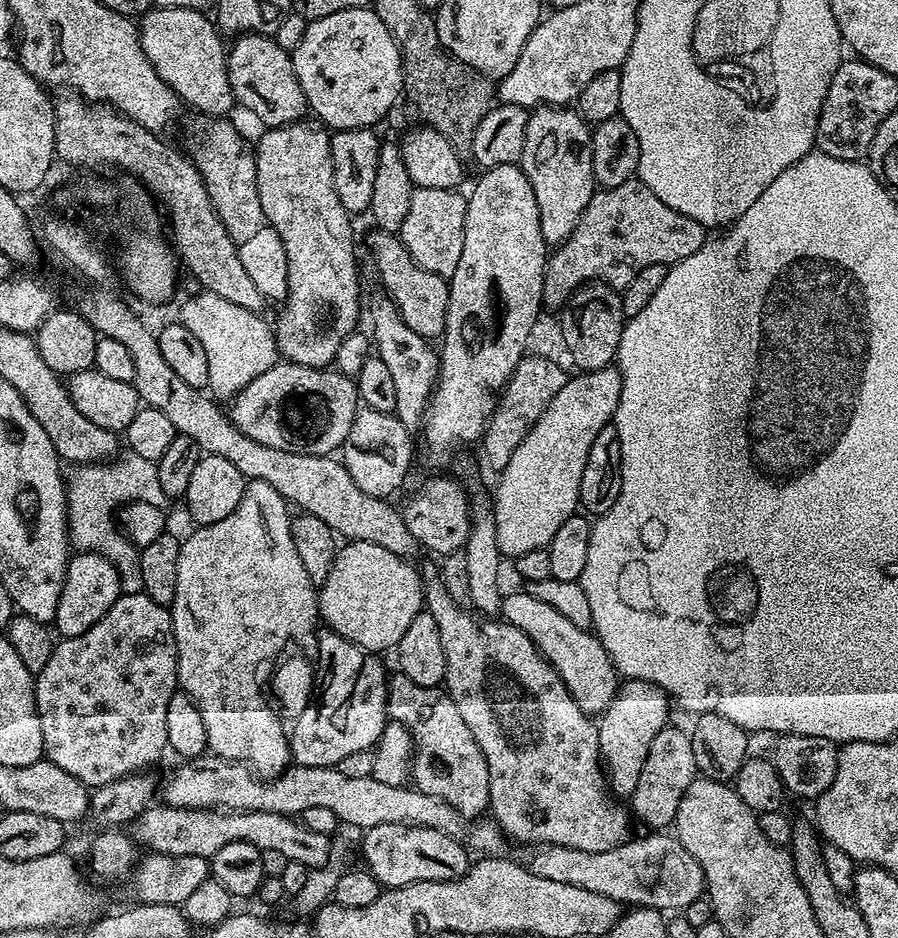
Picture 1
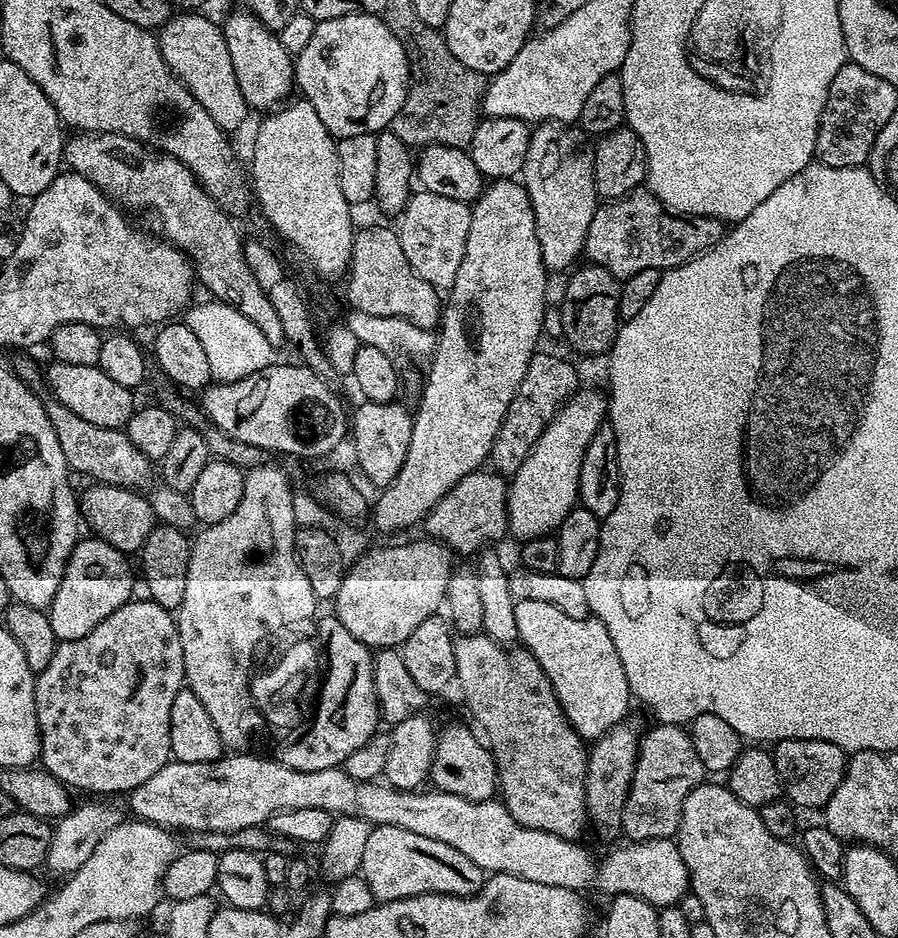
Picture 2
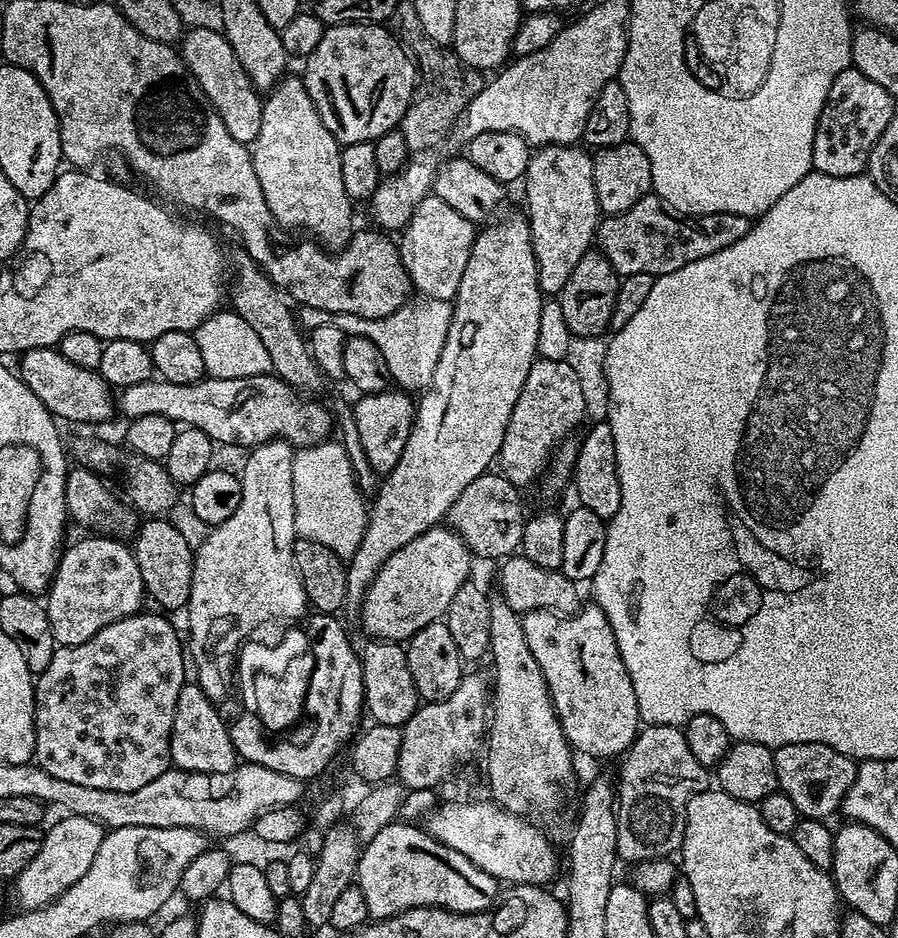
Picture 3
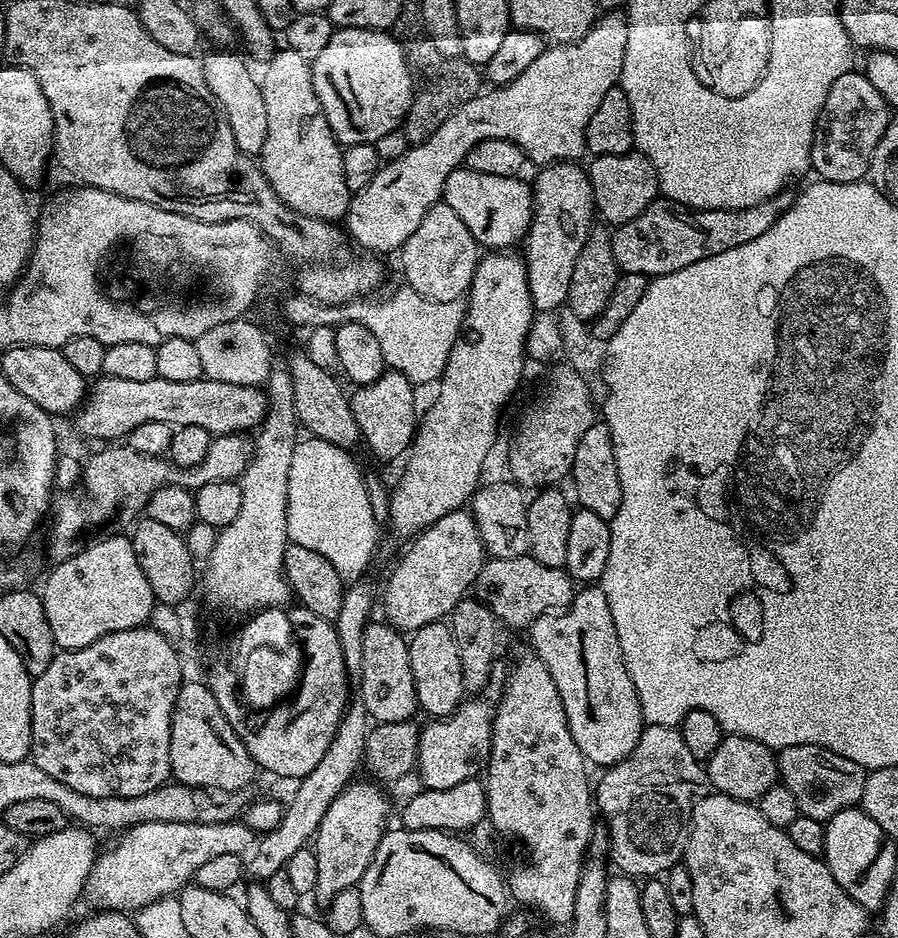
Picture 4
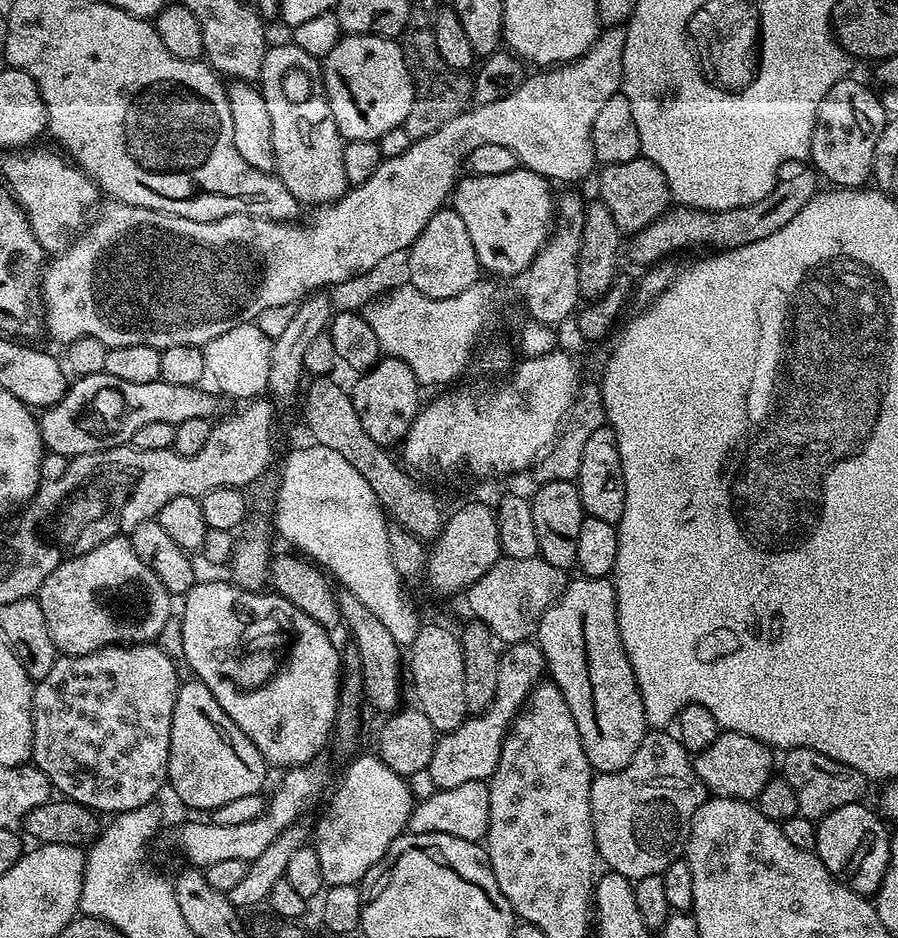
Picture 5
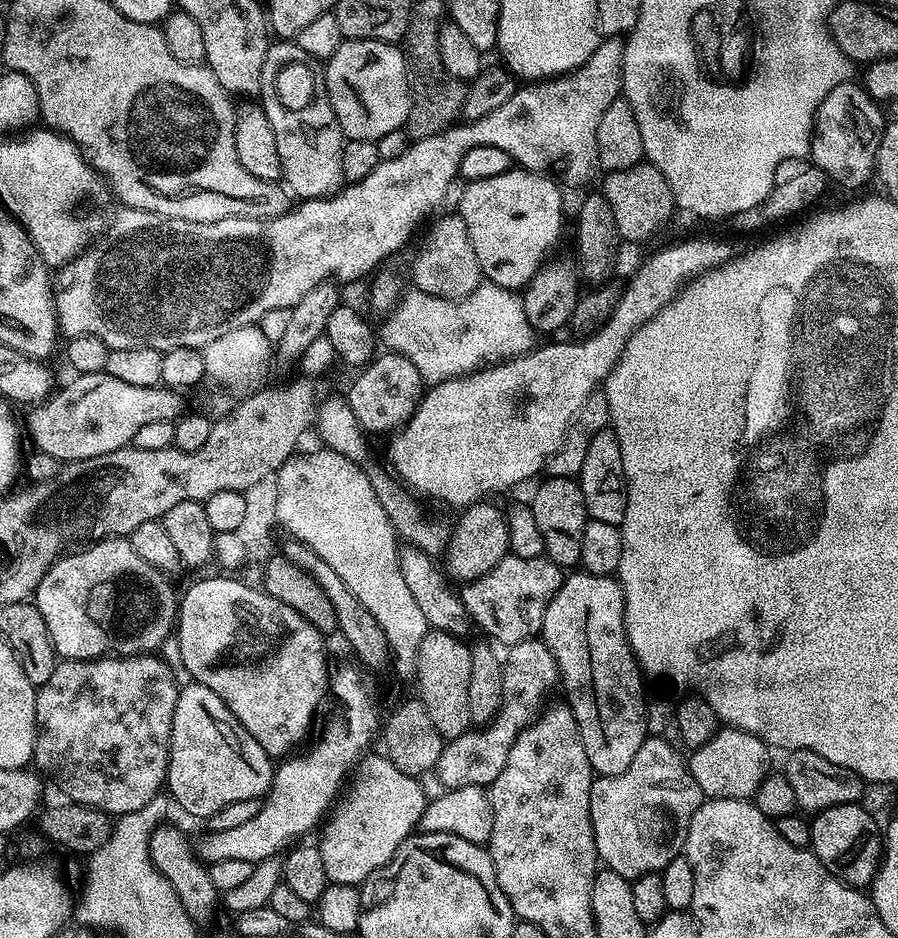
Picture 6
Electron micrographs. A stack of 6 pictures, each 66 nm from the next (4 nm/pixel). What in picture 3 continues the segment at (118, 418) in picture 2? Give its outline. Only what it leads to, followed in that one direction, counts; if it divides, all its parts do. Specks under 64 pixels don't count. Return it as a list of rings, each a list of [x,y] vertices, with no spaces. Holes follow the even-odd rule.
[[[32,348],[19,357],[18,375],[46,406],[57,421],[69,420],[72,424],[100,424],[114,416],[114,389],[103,380],[99,371],[74,366],[74,362],[62,358],[55,348]]]

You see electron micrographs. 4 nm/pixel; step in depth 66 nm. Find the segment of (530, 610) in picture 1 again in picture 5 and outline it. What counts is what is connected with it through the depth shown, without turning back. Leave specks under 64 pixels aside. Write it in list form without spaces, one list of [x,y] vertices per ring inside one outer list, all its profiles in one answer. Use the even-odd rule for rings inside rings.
[[[581,575],[579,579],[569,579],[564,593],[546,610],[540,627],[536,629],[535,639],[544,655],[551,683],[560,687],[566,698],[566,706],[570,706],[570,714],[574,714],[574,726],[578,726],[578,738],[582,738],[586,758],[597,773],[617,772],[626,766],[626,762],[630,762],[630,758],[634,758],[634,750],[638,750],[650,725],[644,717],[642,694],[634,678],[634,670],[622,646],[616,613],[616,591],[611,579],[586,575]]]

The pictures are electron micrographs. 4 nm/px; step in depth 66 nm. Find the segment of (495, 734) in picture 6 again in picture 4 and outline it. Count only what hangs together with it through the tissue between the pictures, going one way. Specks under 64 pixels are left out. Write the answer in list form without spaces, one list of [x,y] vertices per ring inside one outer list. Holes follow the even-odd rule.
[[[484,698],[465,699],[452,715],[429,719],[429,724],[420,728],[415,771],[418,776],[420,772],[420,784],[425,789],[446,790],[481,775],[492,749],[492,720],[496,717],[497,701],[480,699]]]

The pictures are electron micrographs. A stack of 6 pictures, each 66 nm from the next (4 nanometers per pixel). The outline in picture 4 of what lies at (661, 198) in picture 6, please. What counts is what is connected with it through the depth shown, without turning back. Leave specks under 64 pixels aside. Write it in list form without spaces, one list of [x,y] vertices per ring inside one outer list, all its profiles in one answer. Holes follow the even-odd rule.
[[[633,150],[631,152],[627,152],[626,154],[606,154],[605,156],[592,156],[590,162],[592,165],[587,165],[586,171],[588,174],[588,181],[590,182],[590,186],[592,187],[592,197],[594,198],[594,202],[596,203],[596,212],[598,213],[599,219],[600,216],[605,225],[608,226],[619,226],[625,224],[626,222],[630,222],[634,218],[638,218],[638,214],[642,214],[642,210],[646,210],[646,206],[650,206],[657,200],[657,198],[661,195],[660,183],[658,182],[658,178],[656,177],[656,171],[654,170],[654,166],[649,160],[645,158],[645,156],[639,152],[639,150]]]

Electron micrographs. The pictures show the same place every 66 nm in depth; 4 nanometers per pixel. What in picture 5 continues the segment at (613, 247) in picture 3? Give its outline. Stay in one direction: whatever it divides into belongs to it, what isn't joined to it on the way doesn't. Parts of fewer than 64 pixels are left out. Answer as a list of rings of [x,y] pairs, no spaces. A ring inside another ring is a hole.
[[[787,160],[780,167],[779,177],[770,194],[766,194],[766,198],[762,198],[757,204],[747,204],[725,212],[707,212],[701,208],[693,210],[683,206],[669,207],[657,220],[650,222],[650,226],[631,233],[629,240],[632,241],[629,244],[627,241],[626,244],[627,255],[629,252],[636,264],[656,266],[663,261],[660,260],[663,256],[672,256],[683,248],[723,250],[770,238],[770,234],[782,230],[782,226],[786,226],[786,222],[790,222],[790,218],[794,218],[794,214],[798,214],[798,210],[802,210],[802,206],[806,206],[806,202],[816,196],[816,180],[818,181],[818,173],[815,168],[799,160]]]

